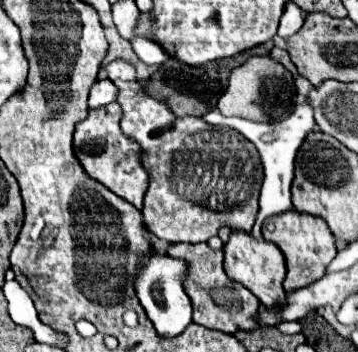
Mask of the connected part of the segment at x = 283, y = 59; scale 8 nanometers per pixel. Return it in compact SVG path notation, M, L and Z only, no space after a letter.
M274 47L270 51L270 56L273 59L276 59L279 61L283 66L286 67L288 71L291 71L291 75L297 79L299 75L297 75L297 69L295 69L294 63L291 61L290 56L286 50L283 50L281 48Z

